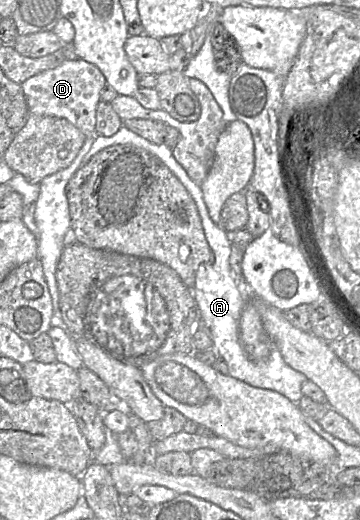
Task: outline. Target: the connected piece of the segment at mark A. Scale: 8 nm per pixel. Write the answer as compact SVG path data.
M122 126L117 133L112 136L87 136L84 144L79 150L78 158L82 158L77 171L82 165L86 164L93 155L100 150L118 144L130 144L142 148L149 153L157 156L172 171L187 189L196 203L206 240L214 254L212 265L200 267L197 271L195 284L192 293L199 311L199 319L208 328L213 341L213 347L218 351L220 357L228 366L228 375L241 380L253 387L269 389L280 393L294 403L298 403L303 396L301 392L302 384L308 380L305 375L291 368L283 359L277 348L272 349L266 359L254 361L248 357L239 340L239 321L242 310L248 301L244 287L240 284L237 277L232 273L229 266L229 256L231 252L231 242L228 233L214 223L209 216L208 208L205 204L200 184L191 180L173 155L173 149L166 145L154 144L147 139L139 136L130 129Z

